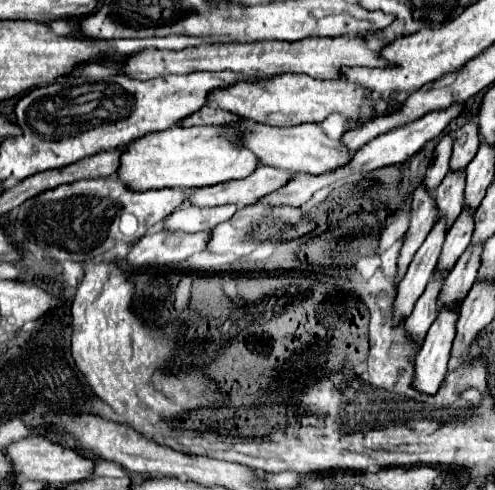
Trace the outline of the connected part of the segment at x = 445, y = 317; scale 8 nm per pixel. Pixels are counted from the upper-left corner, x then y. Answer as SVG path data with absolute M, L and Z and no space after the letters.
M443 306L431 324L423 348L417 354L417 372L415 372L415 382L421 392L433 394L437 392L439 384L445 378L447 364L451 358L451 346L455 340L455 326L459 320L459 310L457 306Z

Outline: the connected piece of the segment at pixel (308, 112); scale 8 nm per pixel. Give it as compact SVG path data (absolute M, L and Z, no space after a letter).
M275 74L275 76L259 76L257 80L237 82L225 88L215 88L207 94L207 104L221 108L225 112L237 114L241 118L249 118L255 122L271 124L271 126L295 126L303 122L319 122L333 112L341 112L349 118L357 116L361 106L375 106L361 84L349 80L321 80L305 74Z

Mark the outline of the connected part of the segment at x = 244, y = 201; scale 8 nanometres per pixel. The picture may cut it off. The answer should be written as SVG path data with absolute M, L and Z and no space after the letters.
M257 166L255 172L241 180L229 180L205 188L193 188L189 194L189 202L193 206L221 206L221 204L237 204L249 206L259 202L259 198L269 192L285 186L289 182L289 174L271 166Z

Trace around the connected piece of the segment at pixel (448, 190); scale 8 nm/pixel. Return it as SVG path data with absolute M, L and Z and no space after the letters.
M449 170L435 188L435 200L439 216L447 216L447 226L451 226L465 202L465 170Z

